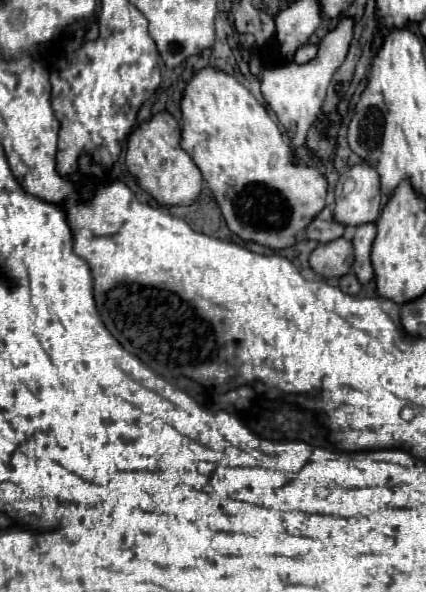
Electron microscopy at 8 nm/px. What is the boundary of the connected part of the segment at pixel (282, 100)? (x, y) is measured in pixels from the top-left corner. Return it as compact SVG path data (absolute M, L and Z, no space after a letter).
M343 17L339 21L339 25L321 39L319 53L309 63L305 63L305 65L287 63L287 65L275 65L275 67L263 69L263 81L261 81L263 97L267 99L271 109L275 111L279 123L285 127L289 143L291 143L293 149L299 149L299 147L305 145L307 131L319 115L319 109L323 105L327 87L331 85L331 79L333 79L335 71L345 61L351 39L353 39L353 19Z

